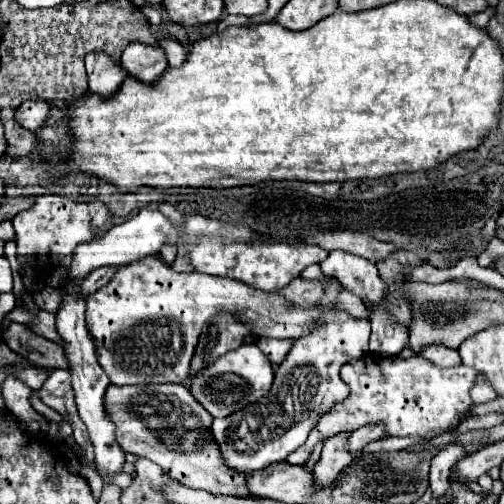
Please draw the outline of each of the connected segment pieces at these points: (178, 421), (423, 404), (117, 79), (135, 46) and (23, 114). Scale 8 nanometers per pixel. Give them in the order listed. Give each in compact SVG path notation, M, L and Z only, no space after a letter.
M163 383L163 385L145 385L145 387L109 385L105 395L107 395L105 405L109 405L109 415L117 425L117 443L123 445L125 451L153 459L157 465L165 469L165 473L169 473L169 477L181 481L191 489L203 489L211 495L235 497L249 495L246 486L247 474L233 473L233 469L225 469L225 465L221 465L221 453L217 453L217 445L209 433L209 423L213 417L199 405L199 401L191 395L191 391L185 385L181 383Z
M371 355L371 364L367 363L365 357L347 361L341 367L341 379L349 387L349 397L321 415L319 423L311 429L307 441L287 457L287 463L303 465L319 441L325 441L345 431L355 431L371 423L385 425L383 437L417 435L425 439L435 437L437 431L457 427L461 417L465 417L473 405L469 401L469 385L473 385L475 373L477 371L473 367L465 365L437 369L435 365L429 365L429 361L419 357L379 359Z
M87 53L85 57L87 77L89 77L89 93L109 99L117 93L117 89L125 81L125 71L119 65L113 65L105 53Z
M129 43L129 47L123 51L121 67L127 71L129 77L153 85L161 79L161 75L167 69L167 57L161 53L161 49L153 49L149 45L141 43Z
M29 99L29 101L23 101L19 105L19 109L15 113L15 121L21 123L27 131L37 131L37 129L43 127L49 111L51 111L49 101L43 101L43 99L33 101L33 99Z

